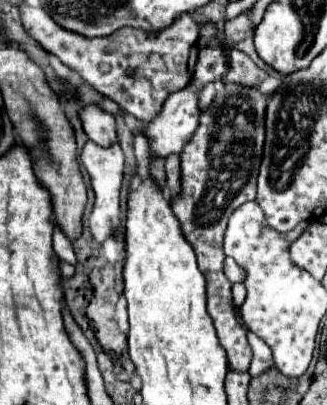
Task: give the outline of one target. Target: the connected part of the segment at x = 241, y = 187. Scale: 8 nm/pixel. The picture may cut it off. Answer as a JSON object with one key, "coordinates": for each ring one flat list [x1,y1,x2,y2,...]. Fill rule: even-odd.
{"coordinates":[[218,83,218,93,194,131,190,145,182,151,182,197,172,201,172,209,184,229,186,241,194,247,198,267,206,277,208,313,214,319,220,345,228,353,232,369,246,371,252,359,244,329,236,323,230,299,232,283,222,273,222,237,228,217,242,203,256,199,256,177,264,145,264,113,268,99,258,91,234,83]]}

